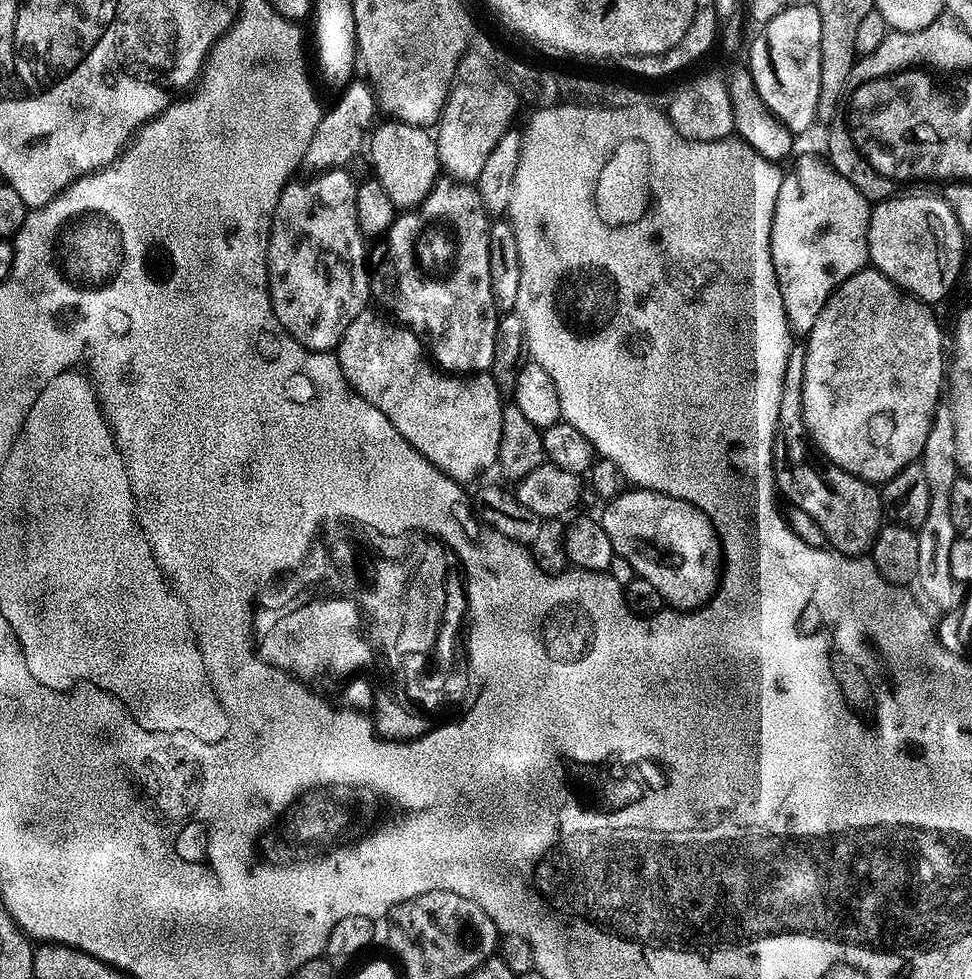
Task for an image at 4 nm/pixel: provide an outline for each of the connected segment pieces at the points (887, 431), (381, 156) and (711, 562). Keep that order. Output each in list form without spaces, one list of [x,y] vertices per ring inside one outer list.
[[[865,266],[860,272],[855,272],[846,282],[842,282],[830,294],[826,306],[822,306],[822,314],[814,321],[814,326],[806,334],[806,374],[802,378],[802,415],[808,427],[808,435],[812,443],[820,449],[820,453],[830,462],[834,462],[842,470],[867,480],[869,484],[883,485],[907,464],[919,461],[925,446],[926,434],[932,425],[932,415],[939,403],[940,386],[944,384],[946,370],[946,350],[942,348],[940,324],[931,307],[922,300],[917,300],[910,293],[902,291],[890,278],[883,276],[877,268]]]
[[[385,119],[377,123],[370,133],[366,144],[366,156],[372,159],[371,175],[382,182],[390,202],[394,202],[397,210],[416,208],[430,194],[442,169],[436,137],[427,127],[419,124],[407,124],[401,120]]]
[[[651,488],[625,490],[613,500],[607,501],[603,507],[604,513],[599,513],[598,519],[610,538],[610,546],[614,546],[616,555],[630,562],[637,576],[646,578],[646,582],[651,582],[658,589],[665,605],[676,610],[694,610],[715,591],[720,550],[716,543],[715,529],[700,509],[690,502],[682,502],[680,498],[653,492]]]

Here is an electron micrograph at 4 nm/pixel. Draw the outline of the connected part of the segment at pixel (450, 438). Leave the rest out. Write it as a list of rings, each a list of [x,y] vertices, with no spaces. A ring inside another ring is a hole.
[[[369,310],[358,314],[358,318],[350,322],[346,334],[342,334],[339,348],[335,349],[349,386],[370,402],[370,406],[378,406],[378,410],[386,414],[389,424],[394,426],[397,437],[407,447],[418,450],[418,454],[435,466],[436,471],[444,473],[447,479],[460,482],[482,475],[488,467],[496,464],[502,438],[505,401],[494,378],[490,374],[445,374],[437,370],[416,333],[383,315],[375,316],[374,312]]]

